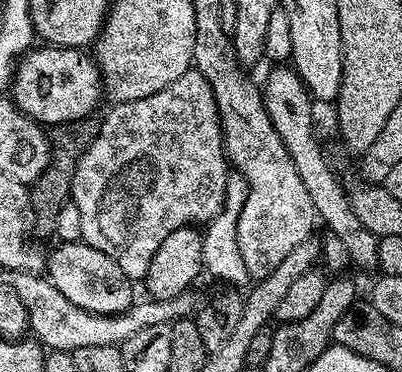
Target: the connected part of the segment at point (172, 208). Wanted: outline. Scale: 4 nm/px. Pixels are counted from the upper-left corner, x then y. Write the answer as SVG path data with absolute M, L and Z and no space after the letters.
M190 70L186 74L182 74L182 78L178 78L178 82L170 82L170 86L166 86L166 90L158 90L158 94L150 94L150 98L138 98L138 102L112 104L109 109L108 117L100 120L98 138L94 138L94 142L90 142L90 146L78 162L70 200L71 203L78 206L78 214L82 214L83 243L94 246L94 250L102 250L102 254L114 258L118 262L118 266L122 266L122 274L126 274L133 282L140 282L150 270L150 258L154 258L158 246L162 246L162 242L166 242L166 238L170 238L170 234L174 234L174 230L207 225L223 210L230 165L224 151L224 132L220 129L220 115L216 109L214 94L201 72Z

